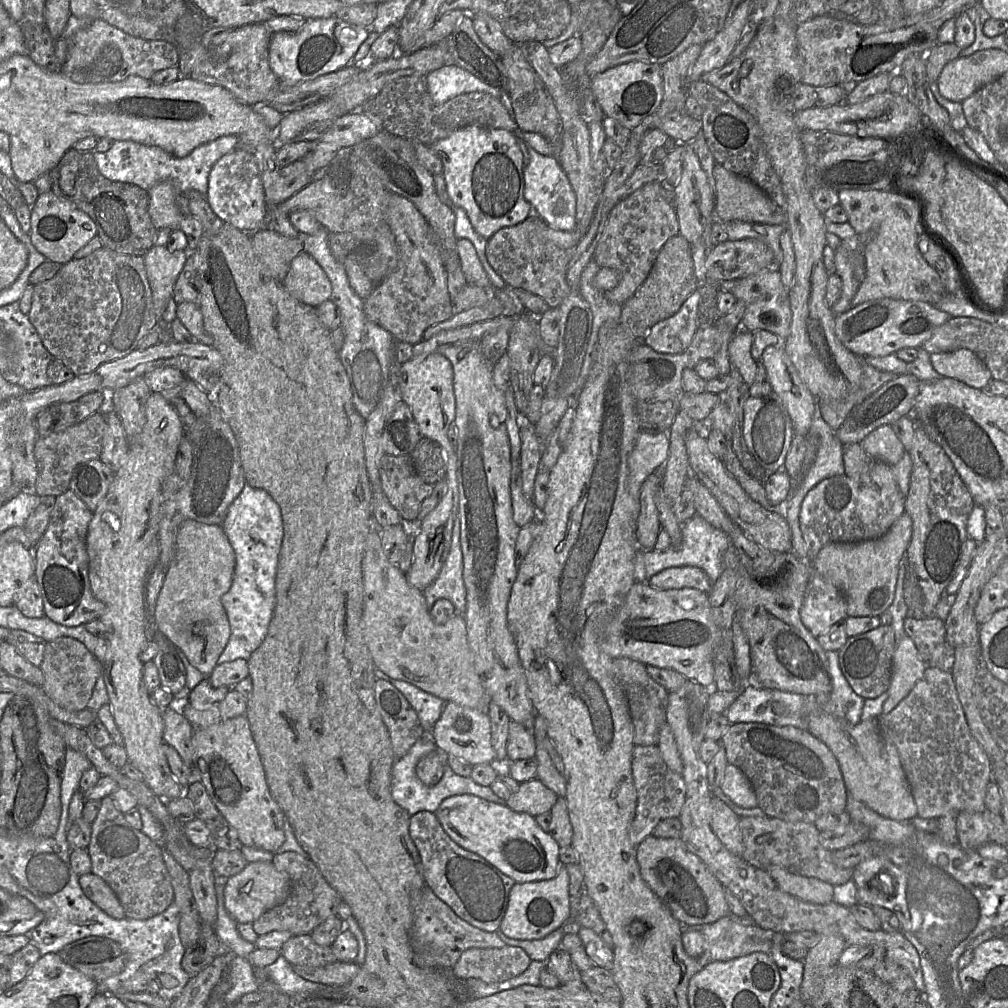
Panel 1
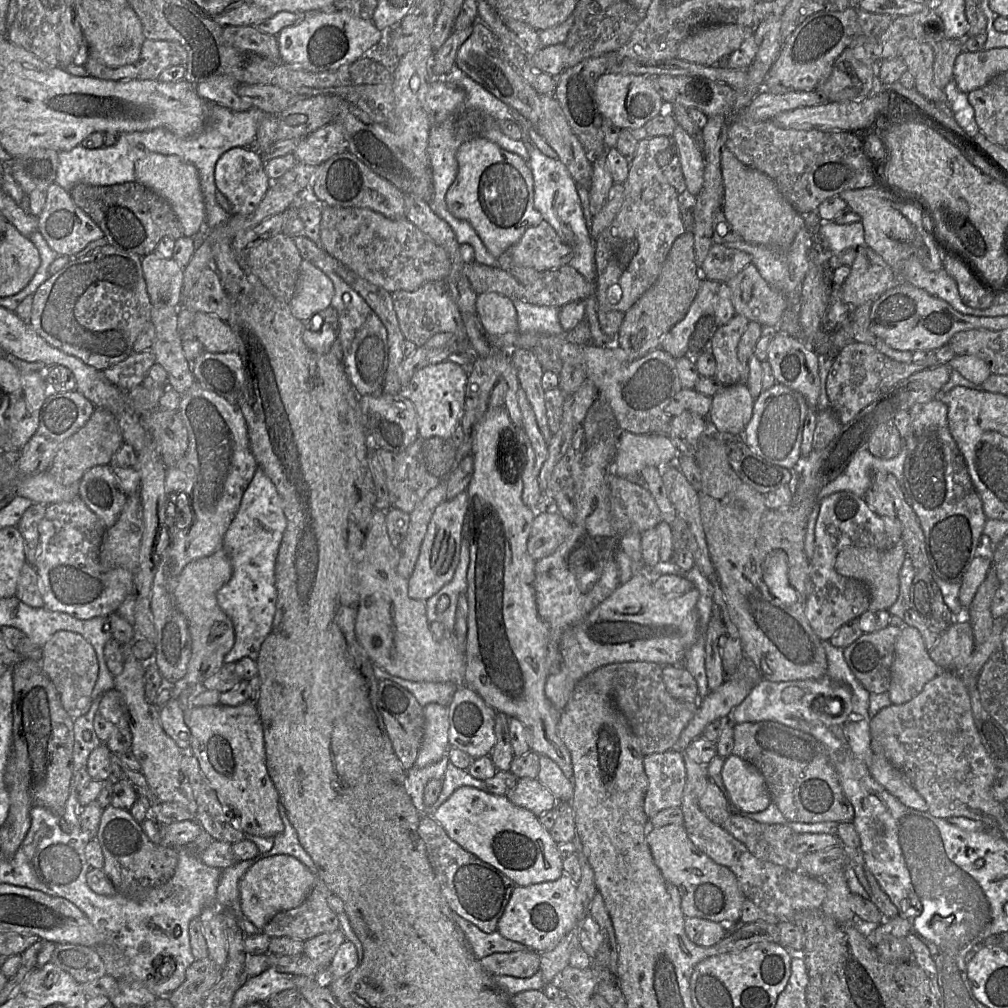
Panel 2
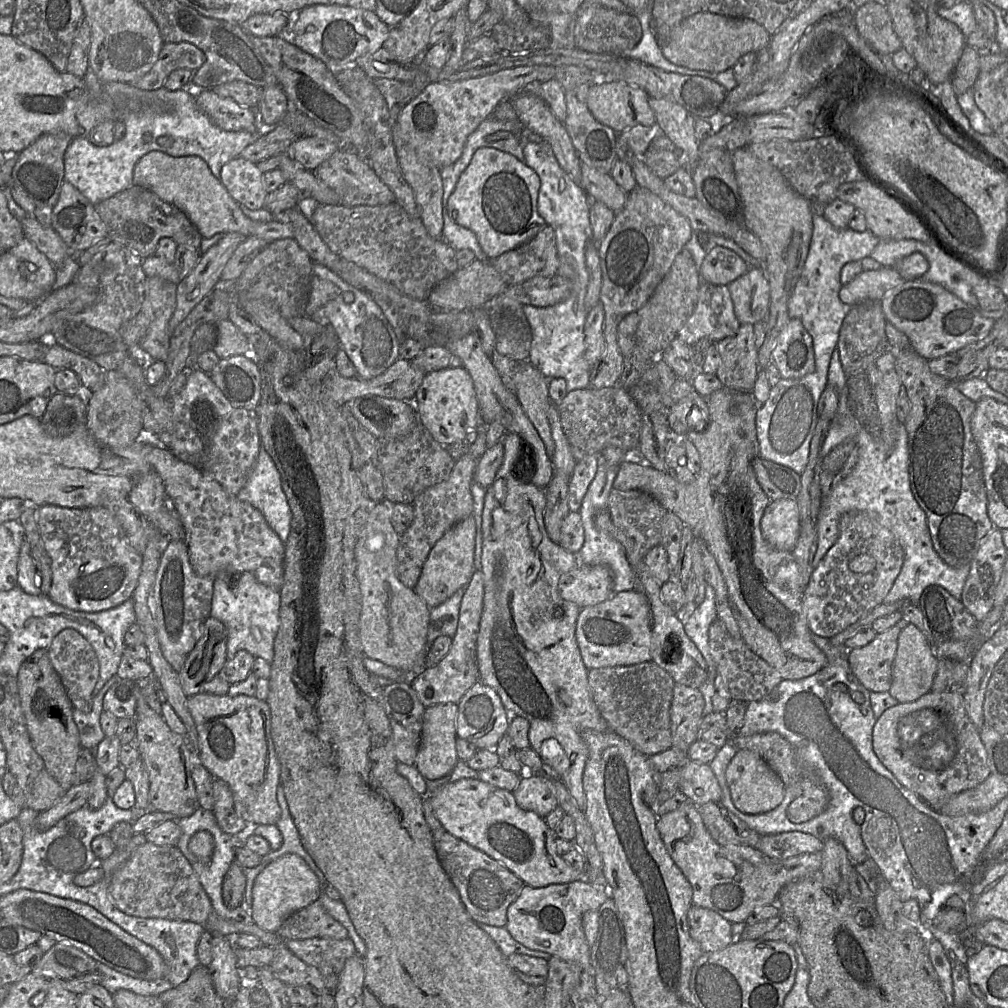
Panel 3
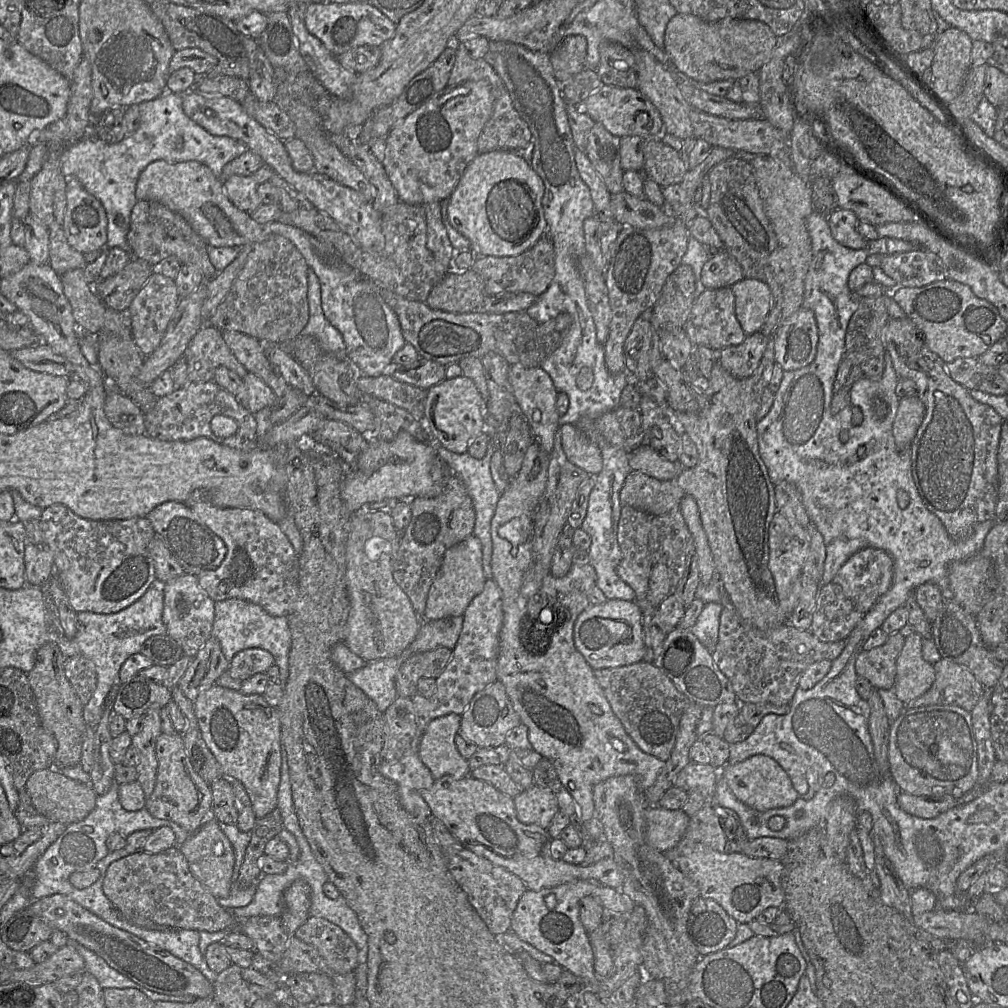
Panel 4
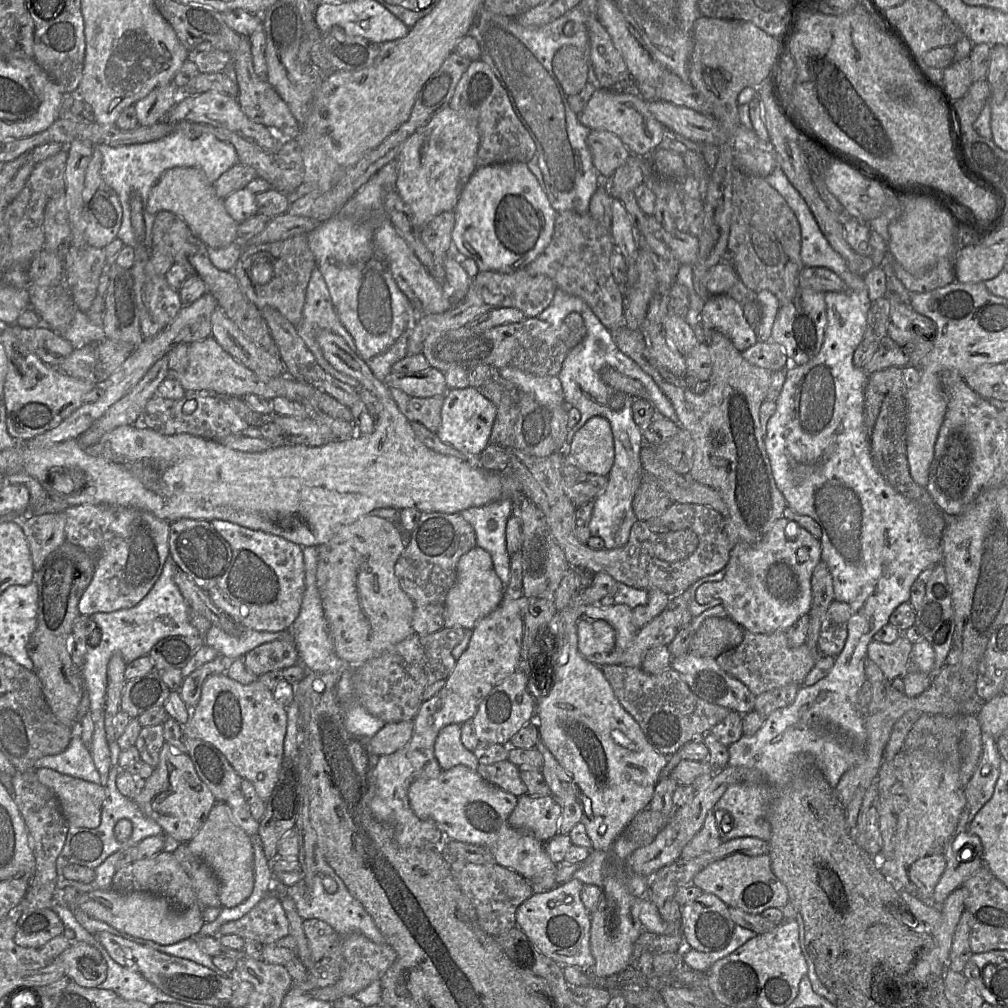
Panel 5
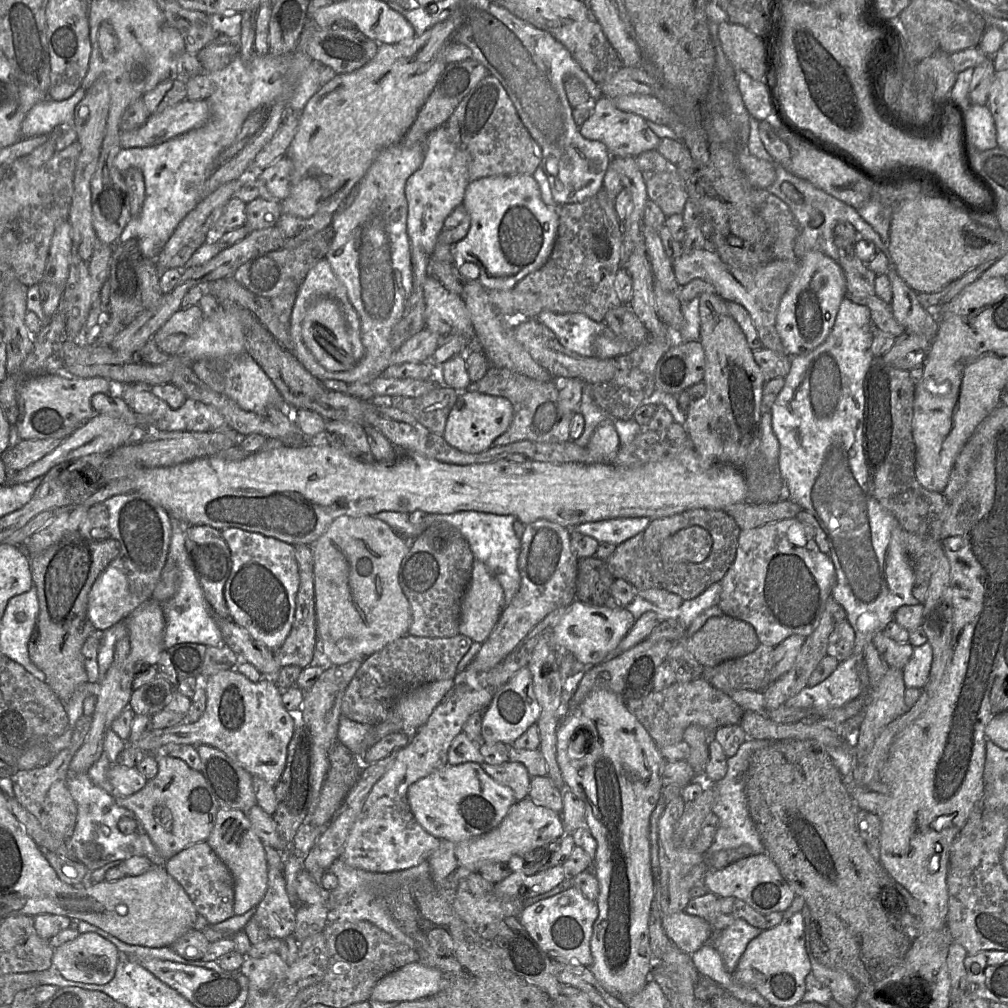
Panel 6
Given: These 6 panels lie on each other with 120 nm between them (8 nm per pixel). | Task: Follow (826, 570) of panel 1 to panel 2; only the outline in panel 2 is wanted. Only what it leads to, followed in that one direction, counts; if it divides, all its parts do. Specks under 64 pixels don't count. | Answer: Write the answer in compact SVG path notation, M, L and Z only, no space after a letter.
M903 539L894 547L886 550L849 546L842 549L835 560L838 574L862 581L869 589L870 604L868 611L888 611L899 594L899 573L907 557Z

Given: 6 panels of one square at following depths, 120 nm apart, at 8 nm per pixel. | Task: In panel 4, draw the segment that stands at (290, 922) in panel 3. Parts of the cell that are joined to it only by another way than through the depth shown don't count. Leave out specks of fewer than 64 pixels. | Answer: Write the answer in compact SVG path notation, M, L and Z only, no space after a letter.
M309 916L293 934L313 946L336 974L347 974L358 965L354 941L336 924L320 917Z

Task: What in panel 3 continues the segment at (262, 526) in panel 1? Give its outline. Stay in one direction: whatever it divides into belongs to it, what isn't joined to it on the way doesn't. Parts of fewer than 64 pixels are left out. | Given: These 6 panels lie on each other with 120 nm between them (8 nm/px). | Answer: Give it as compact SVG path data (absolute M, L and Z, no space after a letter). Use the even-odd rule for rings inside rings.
M261 442L254 468L237 497L258 509L280 540L287 542L292 512L282 489L280 472ZM251 572L216 576L210 616L220 620L227 629L227 660L234 658L238 651L246 650L271 664L274 640L279 629L280 604L280 593L260 583Z

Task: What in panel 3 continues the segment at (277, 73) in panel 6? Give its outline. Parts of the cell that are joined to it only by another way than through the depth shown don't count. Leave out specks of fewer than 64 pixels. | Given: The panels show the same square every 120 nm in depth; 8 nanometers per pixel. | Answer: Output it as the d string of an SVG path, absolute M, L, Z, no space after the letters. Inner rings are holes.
M162 87L157 90L151 90L151 93L155 93L155 96L160 101L166 103L169 110L161 112L160 109L148 107L135 112L121 112L121 119L118 120L123 120L125 123L125 136L122 139L115 141L109 146L96 146L87 137L77 137L72 139L67 147L64 154L64 181L76 187L93 205L132 187L134 185L133 173L137 162L144 155L152 151L163 152L175 158L199 156L208 164L212 174L221 180L220 174L222 167L230 160L238 157L247 146L257 139L258 135L261 135L259 129L263 130L265 128L260 124L260 115L257 109L253 109L256 113L257 134L247 131L225 131L216 126L207 115L197 108L195 98L191 97L185 89L170 91ZM165 136L173 139L173 143L169 147L164 147L158 142L158 138Z

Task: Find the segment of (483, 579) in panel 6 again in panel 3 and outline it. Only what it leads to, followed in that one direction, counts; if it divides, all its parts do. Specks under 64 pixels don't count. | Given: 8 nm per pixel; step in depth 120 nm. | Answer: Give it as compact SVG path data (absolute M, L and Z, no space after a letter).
M473 515L458 522L440 538L423 566L419 580L414 588L416 594L433 608L439 606L459 589L466 587L475 572L476 524Z

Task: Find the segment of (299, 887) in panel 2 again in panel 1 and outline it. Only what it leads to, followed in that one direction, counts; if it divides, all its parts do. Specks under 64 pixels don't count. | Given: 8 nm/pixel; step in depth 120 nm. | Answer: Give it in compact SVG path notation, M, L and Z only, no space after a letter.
M258 861L248 863L239 873L228 878L224 889L225 908L237 923L253 923L267 910L282 904L290 891L290 878L286 872L279 871L272 862Z

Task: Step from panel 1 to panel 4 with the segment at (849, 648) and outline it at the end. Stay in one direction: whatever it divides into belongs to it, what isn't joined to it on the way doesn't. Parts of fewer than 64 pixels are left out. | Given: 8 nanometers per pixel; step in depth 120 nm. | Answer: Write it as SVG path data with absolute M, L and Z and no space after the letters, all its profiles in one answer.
M898 631L888 635L885 643L859 653L855 661L857 675L866 678L874 689L891 689L896 681L896 661L905 637Z

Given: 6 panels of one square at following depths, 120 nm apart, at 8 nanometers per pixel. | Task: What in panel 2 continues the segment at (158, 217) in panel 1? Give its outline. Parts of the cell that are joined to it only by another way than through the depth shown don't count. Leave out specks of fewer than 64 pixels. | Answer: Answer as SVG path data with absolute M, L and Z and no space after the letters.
M150 153L135 163L136 182L144 185L166 200L182 226L185 237L193 237L202 227L206 227L204 198L200 188L196 167L175 155Z

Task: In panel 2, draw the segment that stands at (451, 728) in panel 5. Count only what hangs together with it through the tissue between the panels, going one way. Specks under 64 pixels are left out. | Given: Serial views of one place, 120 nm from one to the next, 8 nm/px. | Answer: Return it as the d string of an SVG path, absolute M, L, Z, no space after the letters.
M430 703L424 707L424 735L415 760L415 766L423 768L439 761L450 747L449 745L449 720L448 707L437 703Z

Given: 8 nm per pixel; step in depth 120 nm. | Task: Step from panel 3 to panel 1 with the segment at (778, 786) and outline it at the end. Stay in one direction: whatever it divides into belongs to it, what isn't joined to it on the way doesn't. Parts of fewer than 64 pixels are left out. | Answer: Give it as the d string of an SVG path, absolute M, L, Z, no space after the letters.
M728 764L720 785L723 793L736 805L742 808L757 807L756 794L742 771Z

